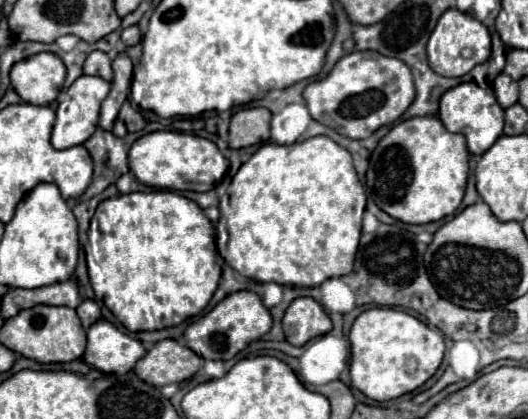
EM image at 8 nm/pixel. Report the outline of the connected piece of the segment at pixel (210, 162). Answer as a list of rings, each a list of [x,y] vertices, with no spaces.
[[[155,131],[139,137],[131,145],[129,167],[135,177],[149,187],[173,191],[211,191],[226,174],[229,163],[209,139],[191,133]]]

